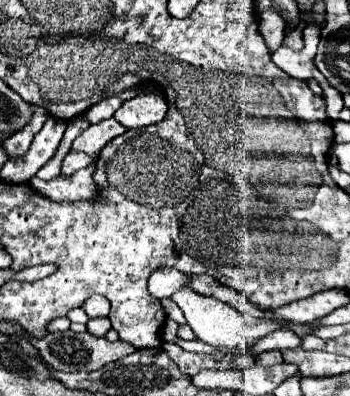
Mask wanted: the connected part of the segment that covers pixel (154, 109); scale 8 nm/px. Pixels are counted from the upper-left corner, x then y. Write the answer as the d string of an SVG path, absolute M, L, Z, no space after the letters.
M147 92L121 104L113 118L121 122L121 126L125 126L127 130L137 130L141 126L161 122L165 112L167 112L165 98L159 92Z

